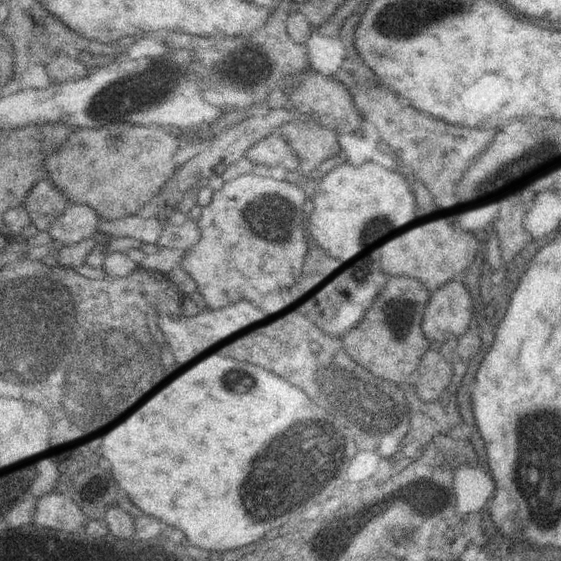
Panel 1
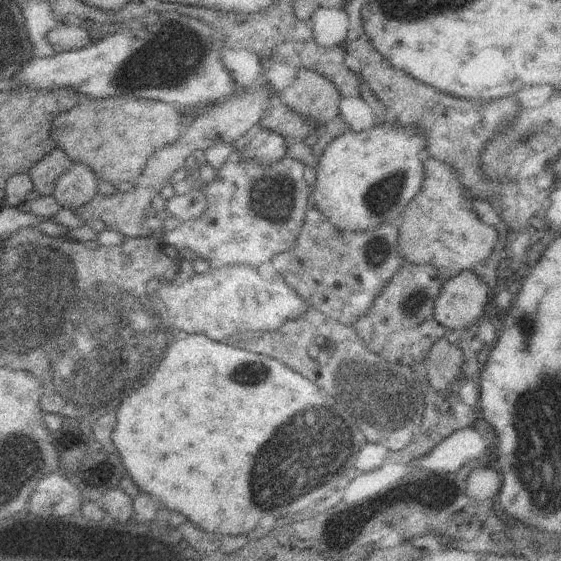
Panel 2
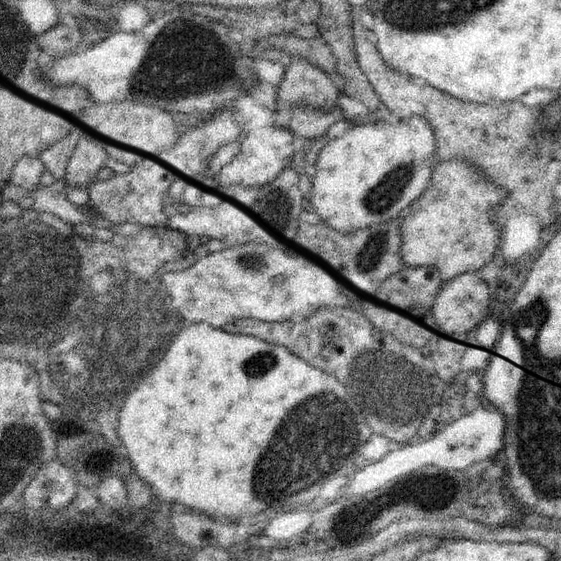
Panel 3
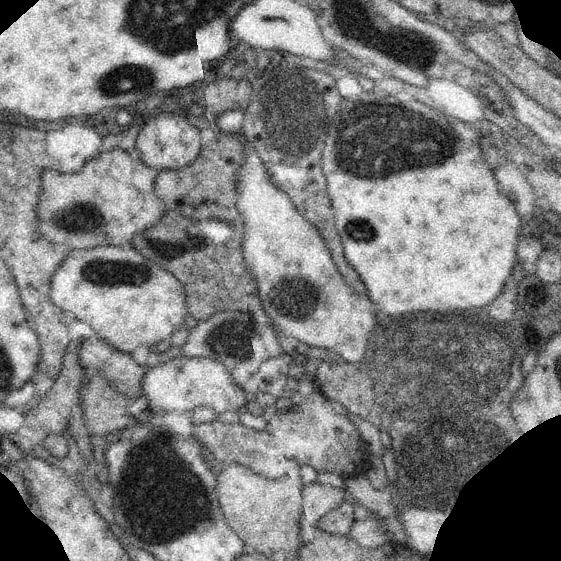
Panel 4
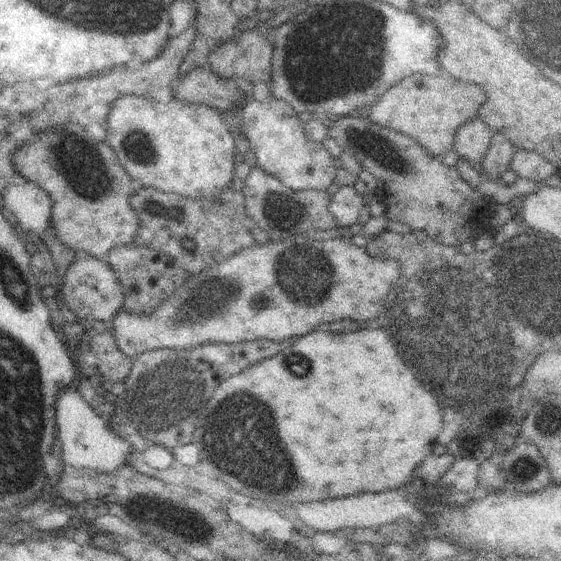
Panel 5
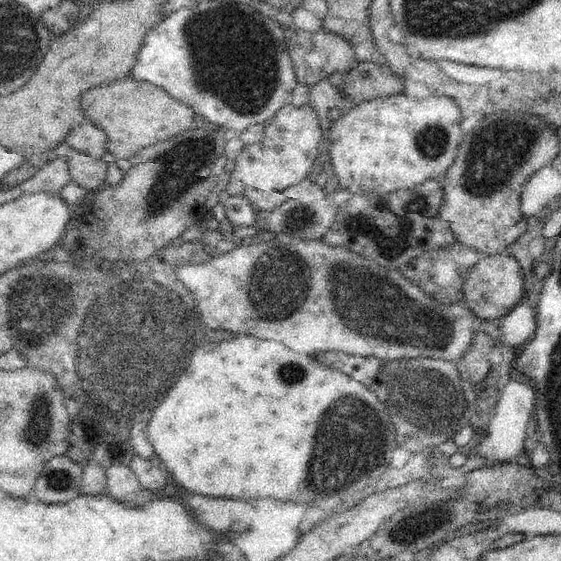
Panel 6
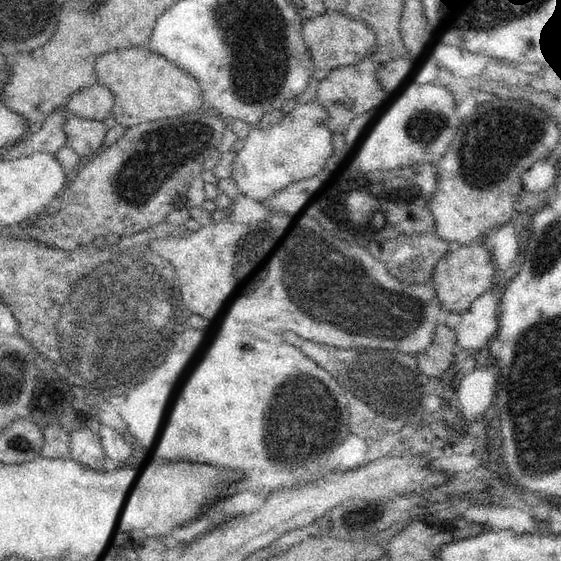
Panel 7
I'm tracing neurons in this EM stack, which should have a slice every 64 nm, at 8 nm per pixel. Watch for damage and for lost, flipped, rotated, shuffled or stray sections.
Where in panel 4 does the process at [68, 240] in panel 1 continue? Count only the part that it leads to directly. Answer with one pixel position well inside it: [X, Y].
[312, 502]

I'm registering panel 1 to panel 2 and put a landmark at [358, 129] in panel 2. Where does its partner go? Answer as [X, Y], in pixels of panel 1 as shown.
[358, 153]

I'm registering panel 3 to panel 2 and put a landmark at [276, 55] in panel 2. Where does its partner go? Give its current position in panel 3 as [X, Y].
[274, 59]

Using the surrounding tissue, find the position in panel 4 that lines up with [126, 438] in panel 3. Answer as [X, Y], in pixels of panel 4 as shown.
[504, 282]

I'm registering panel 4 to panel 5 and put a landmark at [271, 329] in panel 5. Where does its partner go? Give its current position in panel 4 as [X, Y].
[310, 234]

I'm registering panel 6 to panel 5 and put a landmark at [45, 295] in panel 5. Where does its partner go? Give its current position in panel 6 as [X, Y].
[536, 296]

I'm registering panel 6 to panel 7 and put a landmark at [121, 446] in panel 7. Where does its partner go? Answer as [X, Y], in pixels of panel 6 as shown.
[151, 466]

